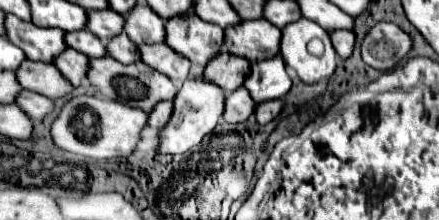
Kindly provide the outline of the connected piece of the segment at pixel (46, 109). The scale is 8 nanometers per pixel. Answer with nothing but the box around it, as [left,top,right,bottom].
[17,91,55,121]

